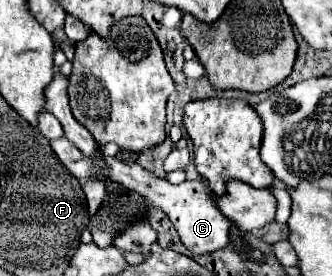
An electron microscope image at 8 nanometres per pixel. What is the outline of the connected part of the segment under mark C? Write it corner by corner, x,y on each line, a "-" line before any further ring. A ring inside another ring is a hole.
106,157
106,163
110,167
110,175
120,185
128,187
130,191
140,193
144,199
154,203
156,207
162,207
164,213
174,223
182,245
192,255
206,255
218,249
224,249
230,243
230,221
220,213
218,205
212,199
212,191
206,187
204,181
184,181
180,185
172,185
166,179
158,179
146,169
142,169
136,163
122,163
116,157

